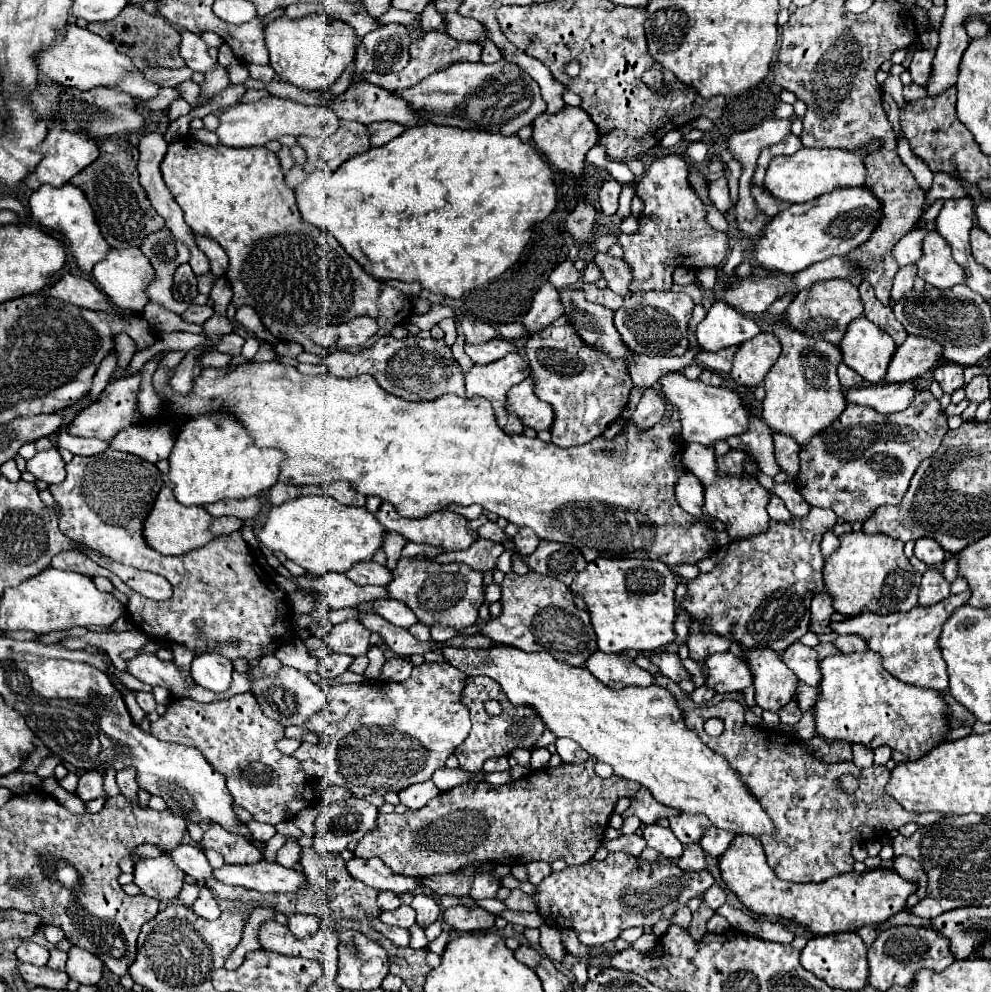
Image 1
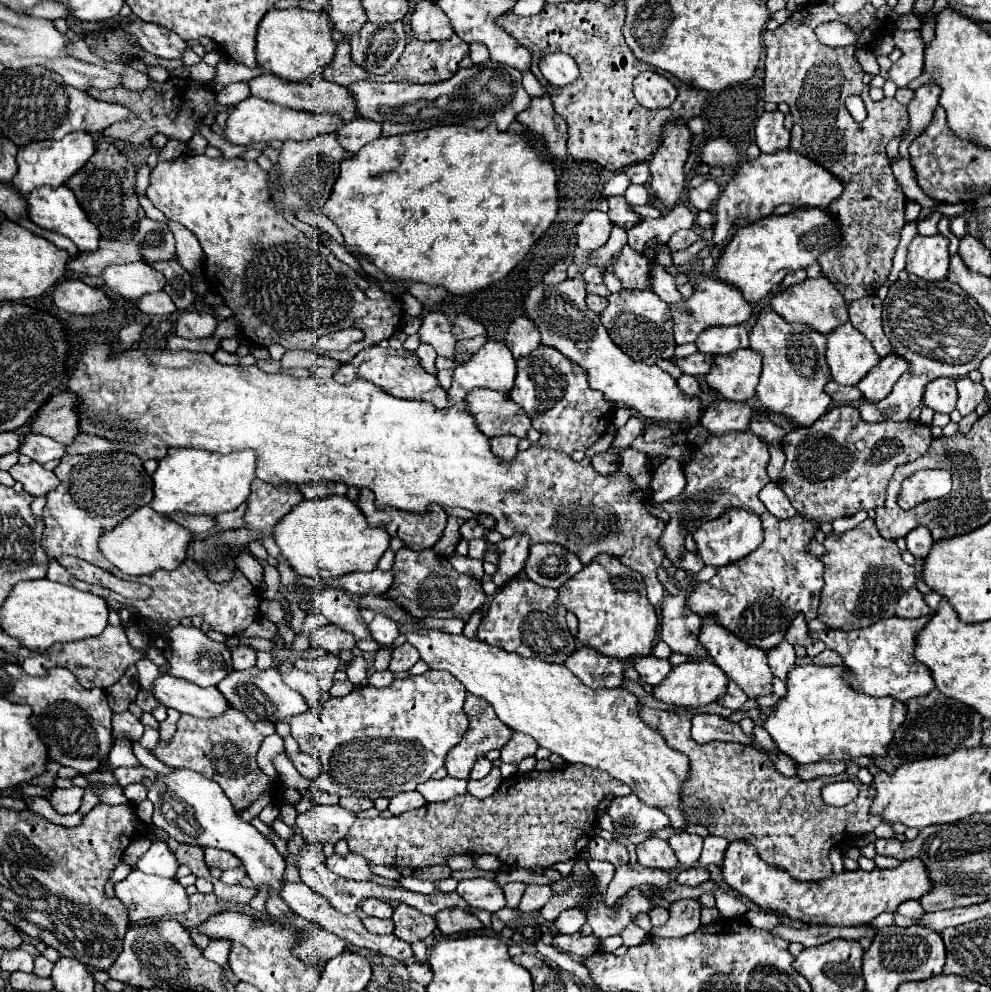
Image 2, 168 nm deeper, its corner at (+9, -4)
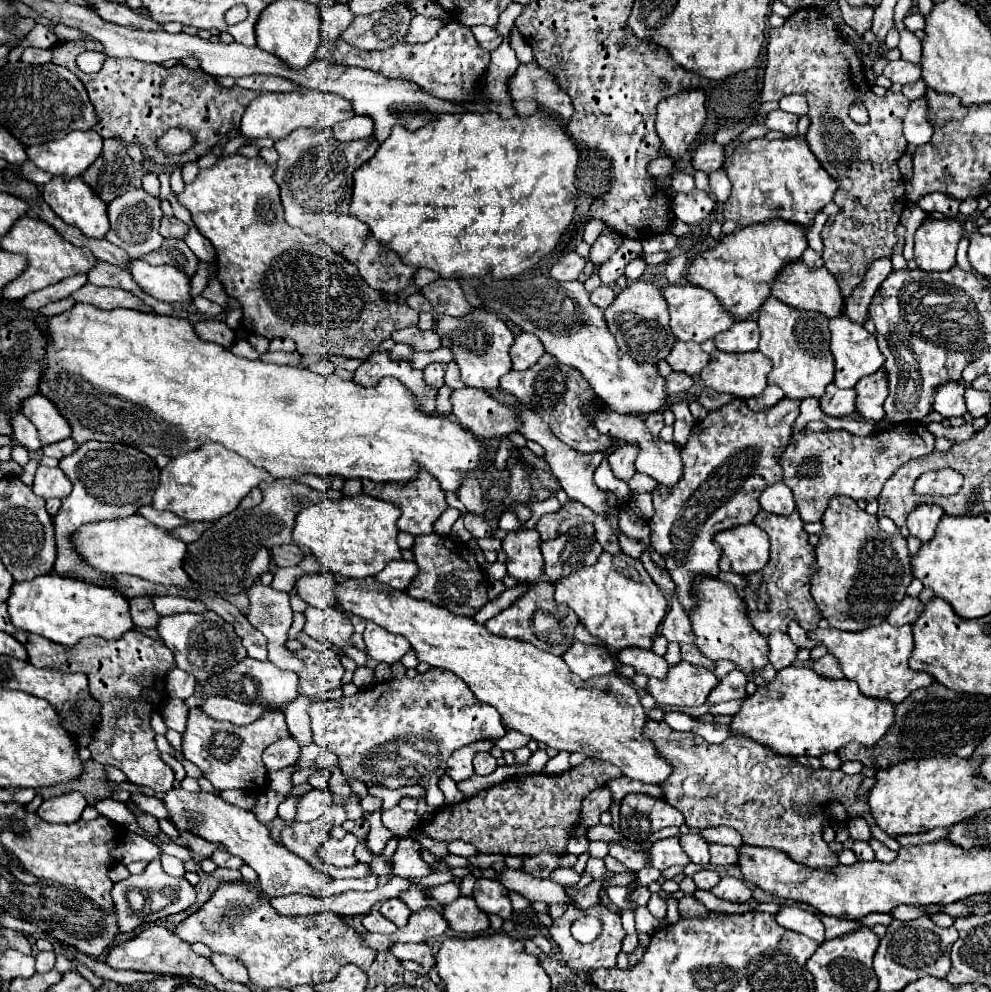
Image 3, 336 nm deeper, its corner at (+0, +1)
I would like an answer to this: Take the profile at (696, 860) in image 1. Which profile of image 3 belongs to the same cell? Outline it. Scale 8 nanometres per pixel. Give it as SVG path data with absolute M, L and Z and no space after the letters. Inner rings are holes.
M710 868L698 870L692 878L694 878L694 882L696 882L696 886L700 890L710 890L710 888L714 888L720 882L720 874L716 870L710 870Z

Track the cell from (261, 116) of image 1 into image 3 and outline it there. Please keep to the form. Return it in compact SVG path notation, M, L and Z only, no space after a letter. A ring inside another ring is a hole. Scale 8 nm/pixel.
M298 90L298 92L288 92L288 94L260 94L246 106L246 112L242 116L240 132L246 138L272 138L272 140L282 140L286 138L292 130L304 126L304 128L332 128L334 124L352 118L354 110L352 104L336 94L322 94L318 90Z

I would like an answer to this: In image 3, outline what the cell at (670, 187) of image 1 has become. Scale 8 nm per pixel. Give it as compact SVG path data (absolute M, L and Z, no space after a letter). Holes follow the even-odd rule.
M690 90L658 104L656 132L666 156L678 162L696 140L706 120L704 90Z

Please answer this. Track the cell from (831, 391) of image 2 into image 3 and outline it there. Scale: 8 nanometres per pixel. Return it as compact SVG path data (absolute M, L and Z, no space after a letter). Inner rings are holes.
M828 384L824 396L820 398L820 408L828 416L836 416L836 418L848 416L848 414L852 414L856 410L854 408L854 396L856 396L854 388L844 390L844 388L838 388L836 384Z

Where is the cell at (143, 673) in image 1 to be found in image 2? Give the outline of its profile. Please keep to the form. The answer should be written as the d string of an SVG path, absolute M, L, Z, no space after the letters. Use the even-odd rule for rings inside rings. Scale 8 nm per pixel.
M161 675L153 683L153 695L165 707L173 707L179 713L187 713L193 717L221 717L229 707L225 697L217 687L201 689L193 683L179 681L177 677Z

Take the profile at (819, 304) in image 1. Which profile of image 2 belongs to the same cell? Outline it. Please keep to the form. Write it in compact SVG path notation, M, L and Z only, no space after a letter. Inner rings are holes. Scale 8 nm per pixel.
M823 275L817 279L805 279L803 283L791 285L787 289L781 289L779 293L773 295L771 299L771 307L789 323L807 323L813 329L817 329L819 333L831 333L835 327L843 325L849 321L847 315L847 303L841 297L841 293L831 285L829 279L825 279Z

